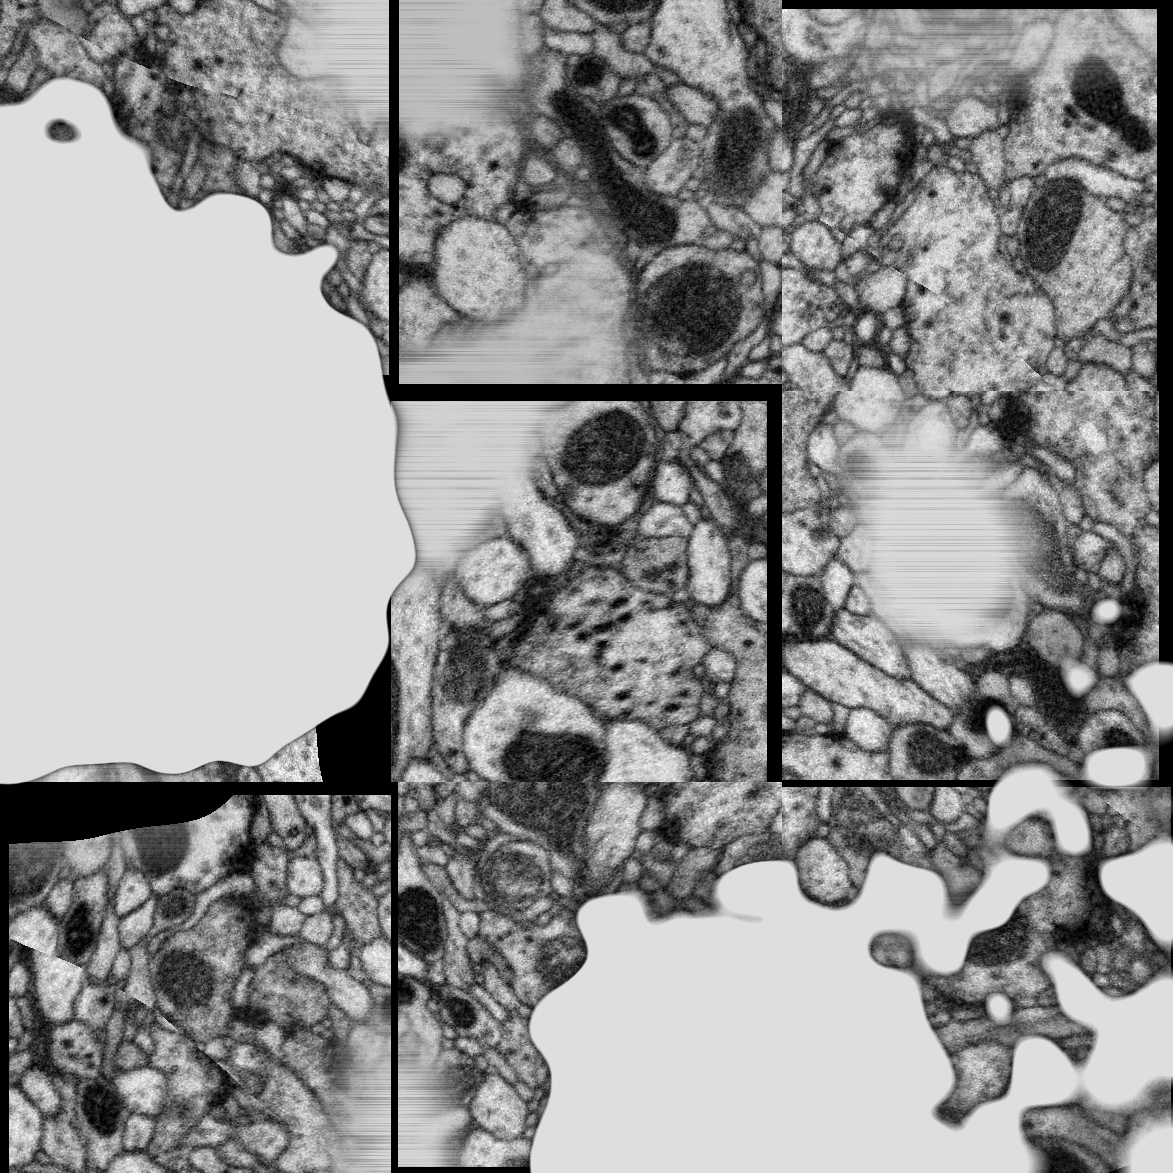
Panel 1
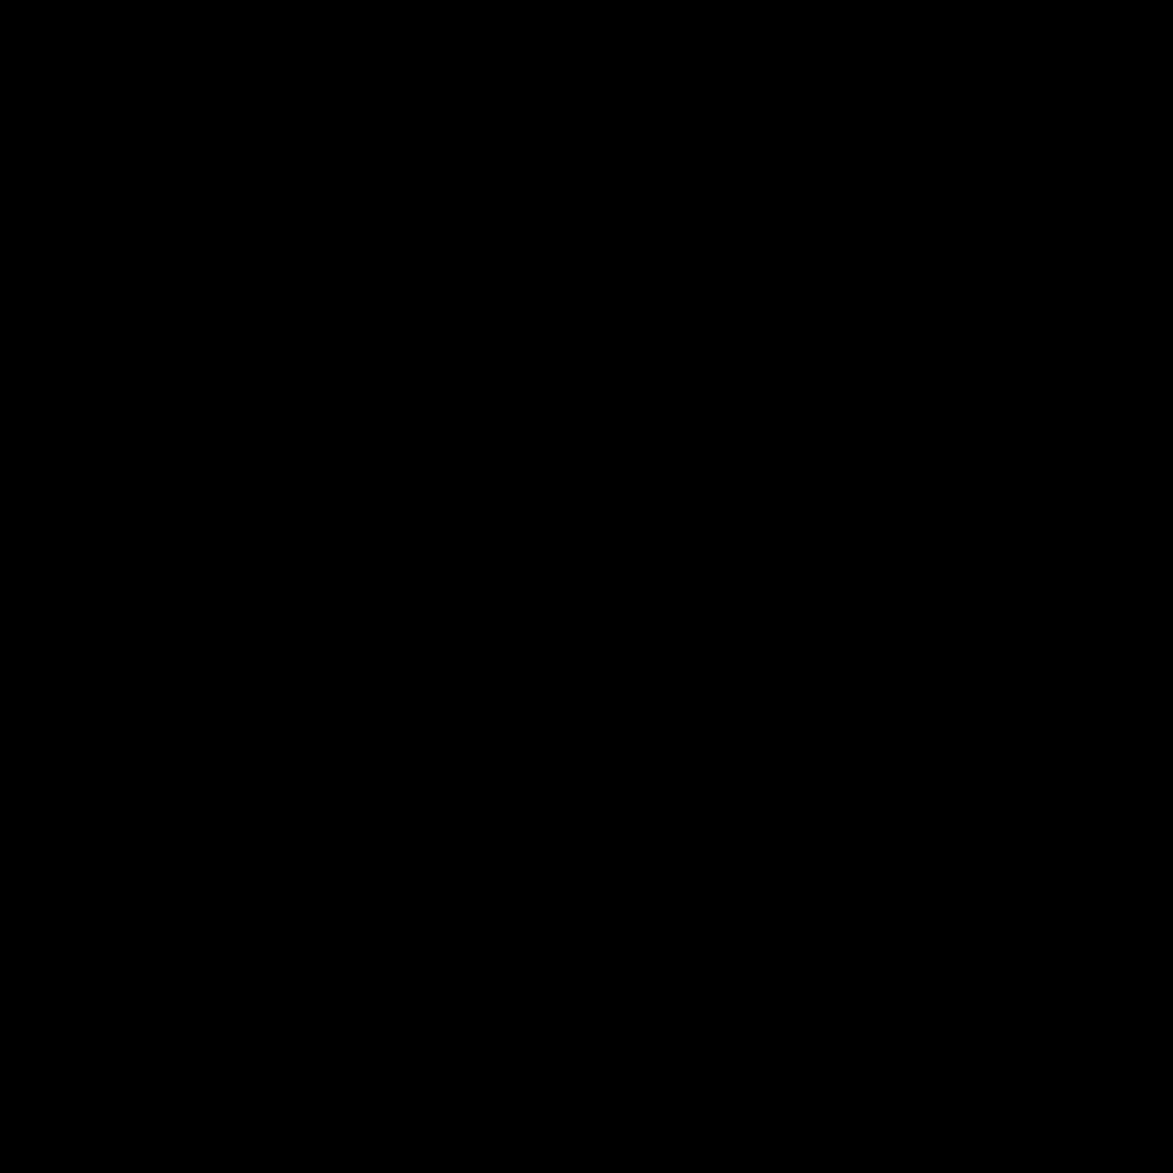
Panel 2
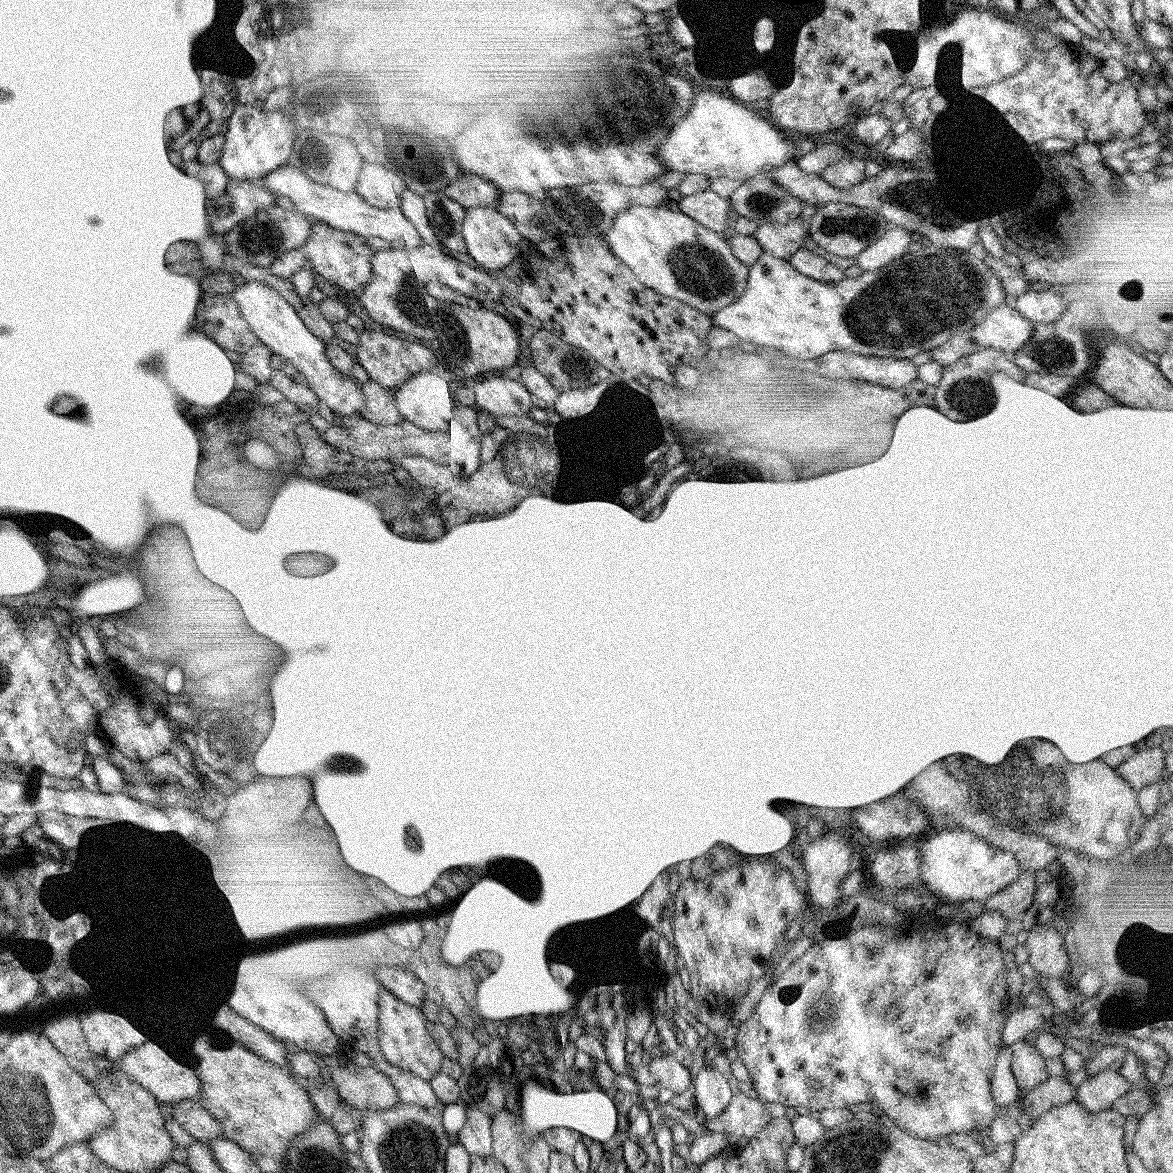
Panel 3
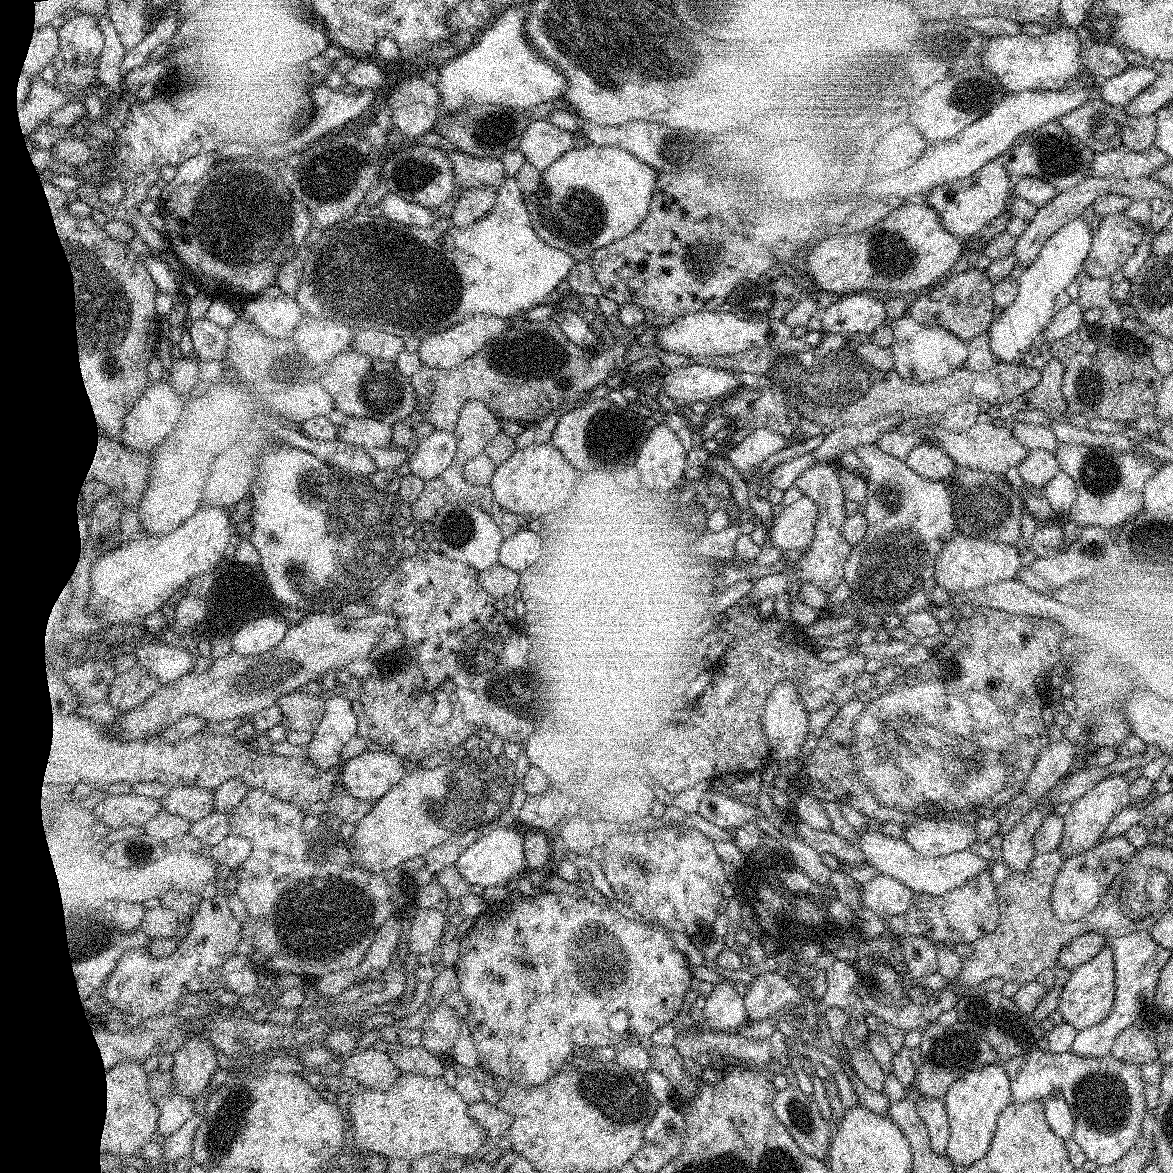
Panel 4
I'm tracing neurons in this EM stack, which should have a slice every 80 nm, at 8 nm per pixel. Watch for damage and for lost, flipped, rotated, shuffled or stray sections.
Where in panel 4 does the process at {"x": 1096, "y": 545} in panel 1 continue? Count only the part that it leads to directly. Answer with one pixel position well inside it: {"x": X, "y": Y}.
{"x": 339, "y": 726}

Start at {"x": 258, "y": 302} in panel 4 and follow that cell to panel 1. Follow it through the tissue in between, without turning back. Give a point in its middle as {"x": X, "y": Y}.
{"x": 773, "y": 241}

